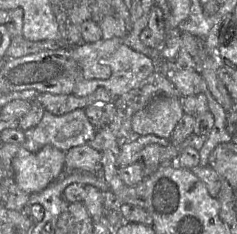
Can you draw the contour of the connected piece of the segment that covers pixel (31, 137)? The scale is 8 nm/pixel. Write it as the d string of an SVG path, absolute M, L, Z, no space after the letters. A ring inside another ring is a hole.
M75 109L63 115L54 115L45 111L41 121L34 127L24 131L25 141L21 147L30 152L38 152L46 145L52 145L63 152L75 146L85 145L96 135L97 129L90 122L84 109ZM79 120L83 123L83 131L75 137L64 138L60 130L66 123Z

